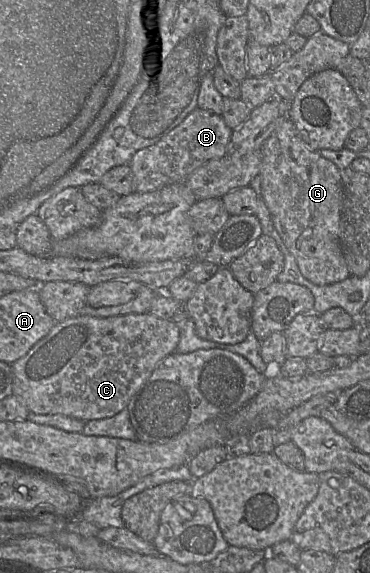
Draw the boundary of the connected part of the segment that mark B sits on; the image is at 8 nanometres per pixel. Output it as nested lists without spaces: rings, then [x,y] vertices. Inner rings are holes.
[[[196,107],[157,143],[134,154],[129,163],[133,174],[133,192],[153,192],[167,185],[185,182],[198,167],[227,155],[232,131],[221,115]]]

